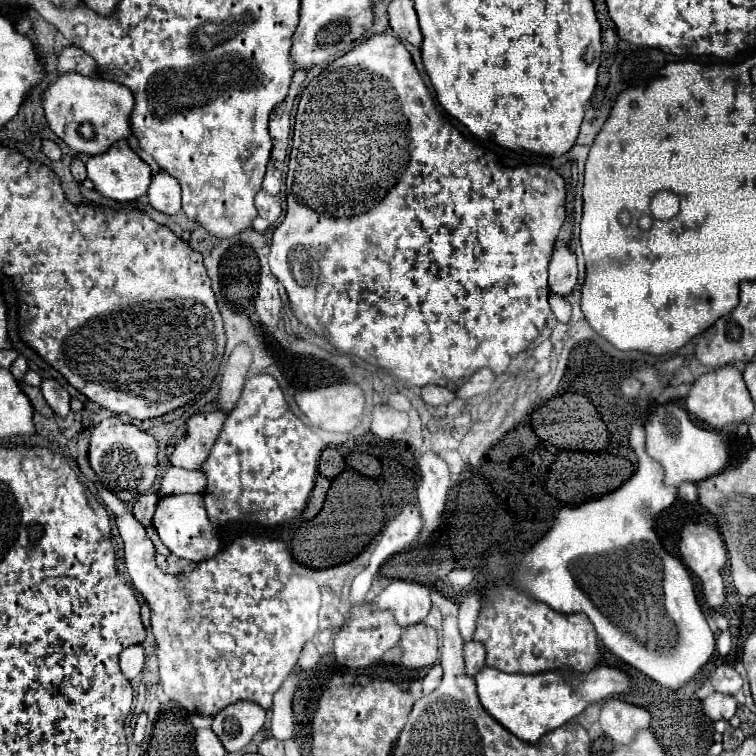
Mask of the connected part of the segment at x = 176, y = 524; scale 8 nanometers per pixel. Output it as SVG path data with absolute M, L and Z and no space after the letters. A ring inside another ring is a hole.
M180 494L180 496L162 496L156 506L156 514L152 518L152 524L162 540L162 544L176 554L178 558L190 560L190 562L204 562L214 558L222 544L218 538L216 528L208 520L202 494Z

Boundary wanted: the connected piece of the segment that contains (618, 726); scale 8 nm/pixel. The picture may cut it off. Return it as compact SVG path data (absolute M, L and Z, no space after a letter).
M612 698L606 700L600 710L600 726L610 740L628 746L636 738L636 732L650 728L650 714L644 708Z

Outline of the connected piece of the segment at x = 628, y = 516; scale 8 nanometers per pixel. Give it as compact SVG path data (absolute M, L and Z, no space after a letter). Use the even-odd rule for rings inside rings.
M640 422L630 430L630 446L638 456L636 474L614 492L580 506L566 506L554 518L552 528L536 542L516 568L516 586L562 614L584 612L596 628L602 644L620 660L634 666L664 688L686 684L714 654L716 640L694 594L694 584L684 564L670 556L654 532L656 516L666 510L676 488L664 484L664 468L646 452L646 432Z

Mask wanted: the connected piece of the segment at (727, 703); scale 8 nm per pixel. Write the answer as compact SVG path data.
M710 694L704 702L702 702L702 708L704 712L712 718L712 720L730 720L734 714L736 714L736 708L738 708L738 702L734 696L728 696L728 694Z

